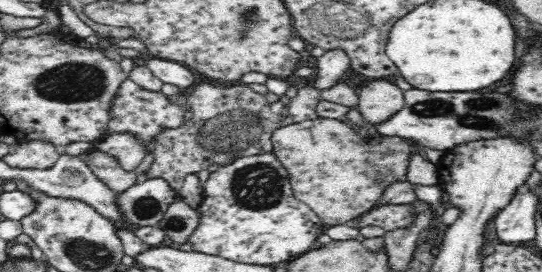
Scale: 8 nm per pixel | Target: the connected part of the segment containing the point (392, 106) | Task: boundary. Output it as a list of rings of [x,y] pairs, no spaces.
[[[384,78],[369,82],[359,91],[358,96],[356,107],[359,113],[363,116],[365,123],[373,125],[389,119],[405,105],[401,88]]]

